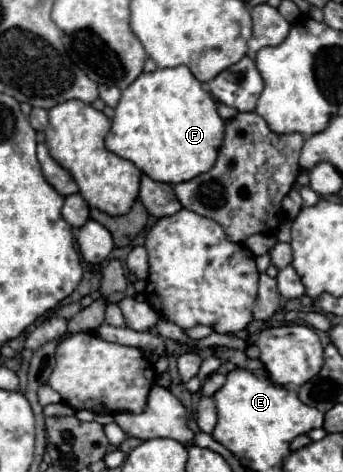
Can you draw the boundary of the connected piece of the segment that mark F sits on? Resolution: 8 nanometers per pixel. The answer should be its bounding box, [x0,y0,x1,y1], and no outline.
[106,65,224,183]

